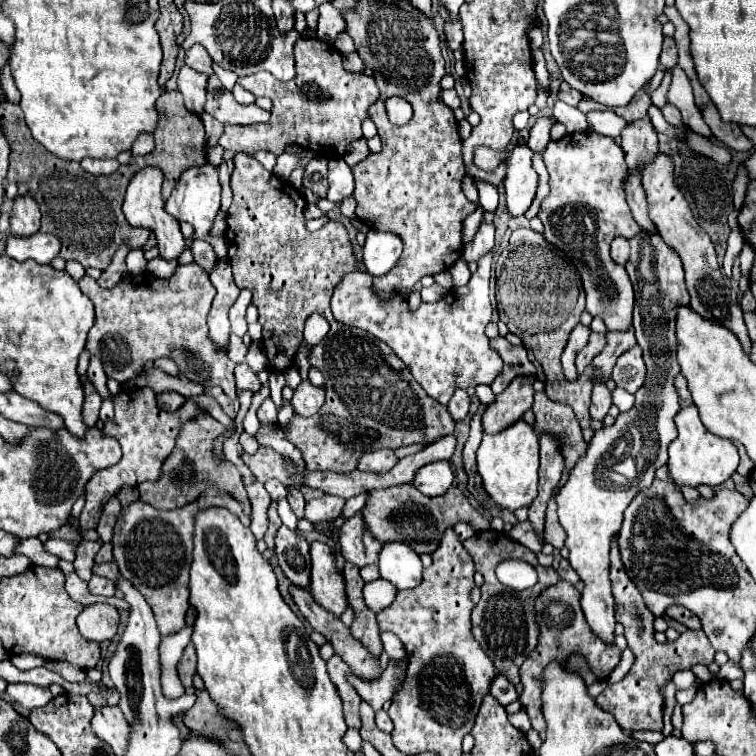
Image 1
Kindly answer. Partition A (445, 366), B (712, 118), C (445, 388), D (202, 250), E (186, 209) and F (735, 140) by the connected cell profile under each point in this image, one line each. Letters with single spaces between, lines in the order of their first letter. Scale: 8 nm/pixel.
A C
B F
D
E

